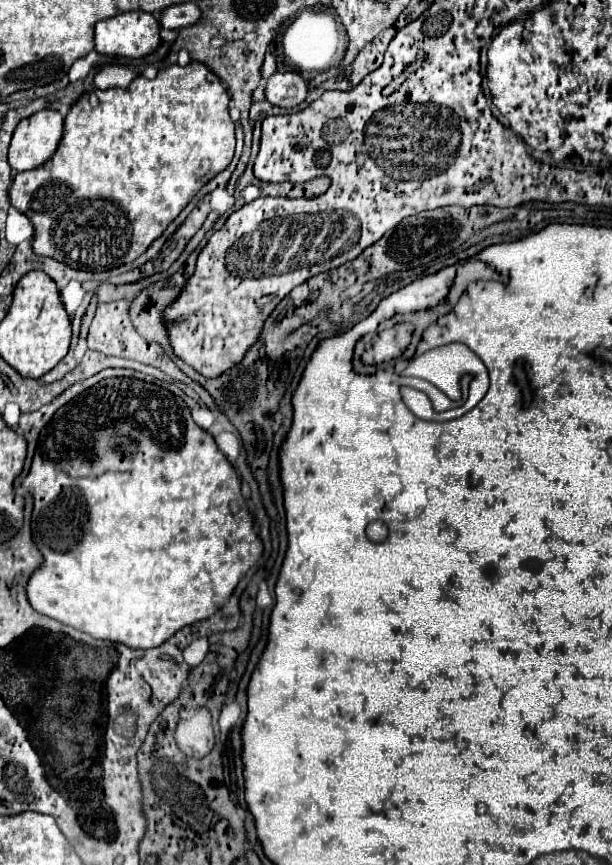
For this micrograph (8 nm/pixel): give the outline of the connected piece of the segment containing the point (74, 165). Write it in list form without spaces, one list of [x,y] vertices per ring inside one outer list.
[[[191,61],[191,65],[185,65],[185,67],[171,65],[169,69],[159,71],[155,79],[135,77],[127,89],[121,89],[121,87],[113,87],[107,91],[93,89],[91,93],[81,95],[79,101],[69,109],[65,117],[65,133],[51,161],[47,161],[45,165],[33,171],[17,173],[17,177],[13,179],[9,197],[11,197],[11,205],[17,211],[25,213],[35,227],[35,237],[33,237],[35,253],[61,261],[65,265],[71,265],[73,269],[109,271],[125,263],[131,263],[133,259],[143,255],[147,247],[167,229],[167,225],[185,209],[185,205],[195,197],[195,193],[231,163],[233,155],[235,155],[235,127],[229,117],[229,95],[215,73],[211,73],[203,63]]]

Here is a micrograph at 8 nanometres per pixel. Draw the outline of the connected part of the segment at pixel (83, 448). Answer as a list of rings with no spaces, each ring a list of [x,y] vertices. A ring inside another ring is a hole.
[[[115,377],[105,379],[83,391],[79,397],[63,405],[47,427],[41,431],[37,451],[29,475],[23,479],[23,485],[31,491],[35,509],[33,509],[33,539],[39,545],[39,551],[45,557],[45,563],[31,575],[27,585],[27,597],[35,611],[67,623],[73,629],[89,633],[95,639],[109,639],[125,643],[131,649],[153,649],[173,637],[185,625],[203,621],[219,611],[235,591],[241,577],[255,565],[255,529],[253,515],[241,497],[241,479],[235,473],[235,467],[227,457],[217,449],[213,435],[203,431],[191,417],[189,407],[181,397],[173,395],[169,389],[163,389],[155,383]],[[231,503],[237,503],[239,509],[231,511]]]

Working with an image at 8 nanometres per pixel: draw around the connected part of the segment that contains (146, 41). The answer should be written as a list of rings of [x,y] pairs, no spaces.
[[[129,11],[95,25],[95,51],[103,55],[147,57],[161,43],[159,19],[147,11]]]

